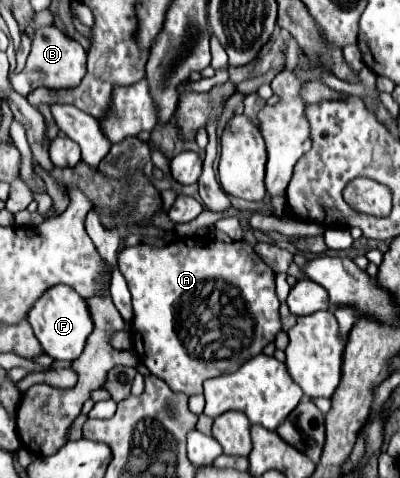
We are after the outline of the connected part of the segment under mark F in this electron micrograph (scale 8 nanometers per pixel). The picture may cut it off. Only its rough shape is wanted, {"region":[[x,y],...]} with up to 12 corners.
{"region":[[66,284],[28,312],[42,350],[70,360],[94,328],[86,300]]}

